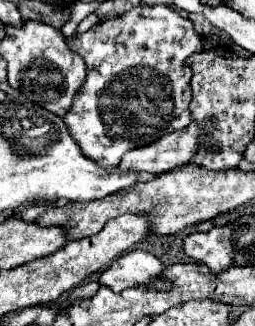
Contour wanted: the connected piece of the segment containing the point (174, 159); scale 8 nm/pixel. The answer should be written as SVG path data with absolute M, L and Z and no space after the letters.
M191 122L185 130L175 130L167 134L167 138L159 138L159 142L129 150L121 158L119 168L161 174L173 170L175 166L189 164L195 158L203 136L207 136L203 134L203 126Z

